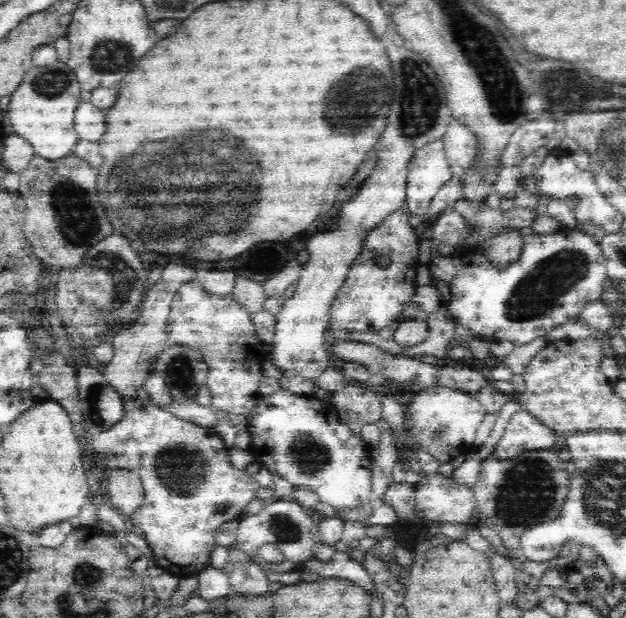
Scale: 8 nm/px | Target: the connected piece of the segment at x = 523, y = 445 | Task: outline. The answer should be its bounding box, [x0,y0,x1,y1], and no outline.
[491,411,556,459]

